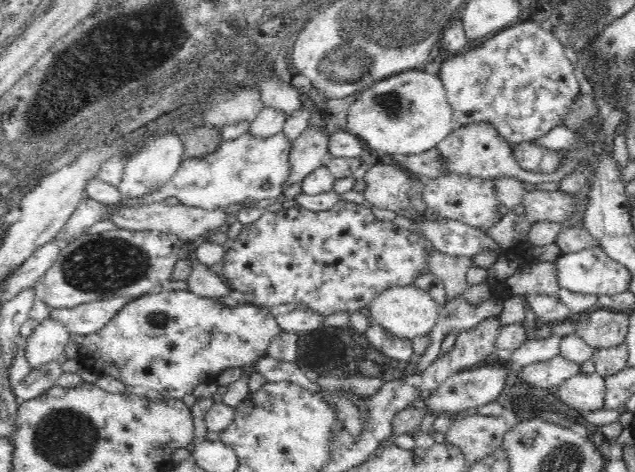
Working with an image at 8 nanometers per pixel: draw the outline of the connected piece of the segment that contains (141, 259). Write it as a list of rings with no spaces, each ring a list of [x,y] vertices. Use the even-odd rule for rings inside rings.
[[[122,228],[103,234],[87,234],[60,248],[55,264],[33,286],[36,298],[52,308],[77,307],[84,303],[125,296],[129,301],[151,293],[153,288],[171,281],[175,265],[180,261],[182,243],[175,235],[159,231],[130,231]]]

